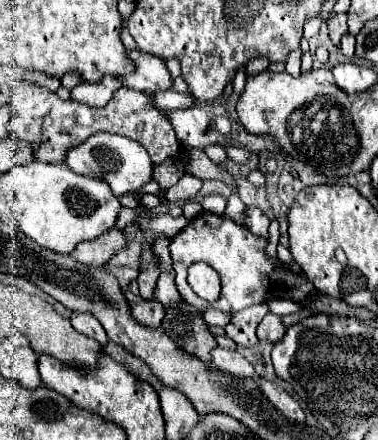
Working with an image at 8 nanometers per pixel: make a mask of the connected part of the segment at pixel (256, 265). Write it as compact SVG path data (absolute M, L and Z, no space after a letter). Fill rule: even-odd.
M199 213L195 219L191 219L173 239L171 239L171 259L173 259L173 267L177 273L177 287L181 297L187 299L187 303L205 309L209 305L233 315L245 307L251 305L259 305L271 299L273 291L281 291L281 299L291 299L297 303L307 303L309 299L313 299L315 295L319 297L319 291L315 291L315 287L307 281L305 275L295 273L291 269L287 269L283 263L273 261L267 253L267 239L259 237L255 233L251 233L247 227L227 219L227 217L219 217L219 215L211 215L211 213ZM203 261L207 265L211 265L219 277L221 277L221 295L217 299L217 303L207 303L203 301L187 283L187 267Z

